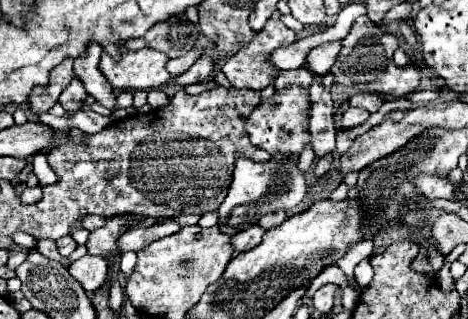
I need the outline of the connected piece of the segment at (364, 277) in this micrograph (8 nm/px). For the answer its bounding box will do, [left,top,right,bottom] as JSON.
[354,260,372,286]

